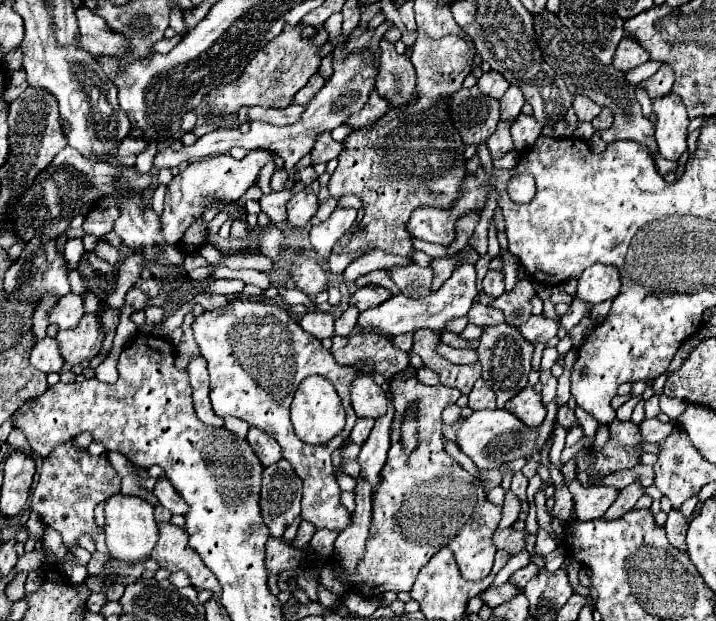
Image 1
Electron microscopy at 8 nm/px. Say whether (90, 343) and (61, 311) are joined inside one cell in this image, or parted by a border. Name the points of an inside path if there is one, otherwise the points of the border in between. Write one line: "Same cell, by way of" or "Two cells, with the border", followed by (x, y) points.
Two cells, with the border (59, 329), (75, 328), (79, 324), (80, 318), (82, 318), (82, 316), (84, 315), (83, 300)

